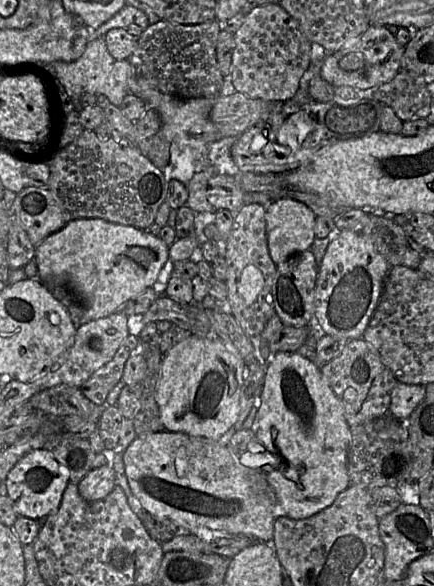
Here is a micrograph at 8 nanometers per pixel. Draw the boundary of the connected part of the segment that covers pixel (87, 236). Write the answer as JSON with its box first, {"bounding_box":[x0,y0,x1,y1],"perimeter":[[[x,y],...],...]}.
{"bounding_box":[35,218,169,325],"perimeter":[[[100,218],[69,221],[35,249],[39,279],[48,288],[66,287],[82,305],[80,325],[108,317],[118,307],[152,287],[169,260],[169,247],[144,230]]]}

